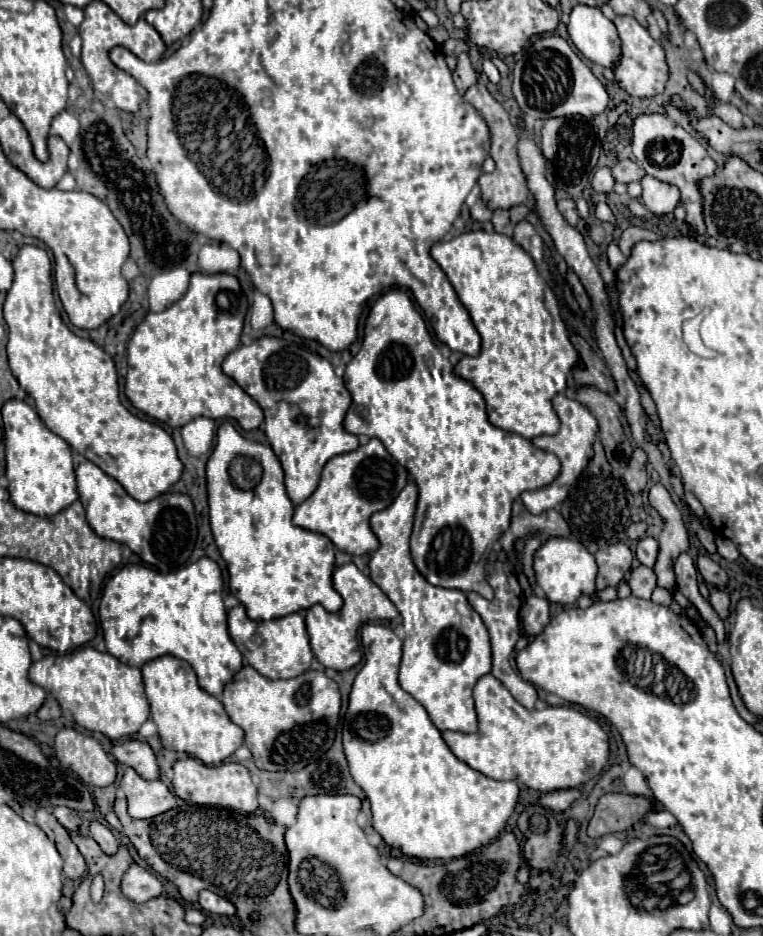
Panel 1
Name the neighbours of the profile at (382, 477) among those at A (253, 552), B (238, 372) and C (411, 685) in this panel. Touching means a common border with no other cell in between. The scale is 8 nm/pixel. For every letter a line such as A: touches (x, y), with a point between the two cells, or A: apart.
A: touches (312, 530)
B: touches (322, 470)
C: touches (380, 510)

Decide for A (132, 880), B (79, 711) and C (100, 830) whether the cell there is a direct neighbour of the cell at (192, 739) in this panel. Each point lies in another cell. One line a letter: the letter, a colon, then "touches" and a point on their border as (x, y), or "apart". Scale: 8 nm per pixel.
A: apart
B: touches (145, 693)
C: apart

